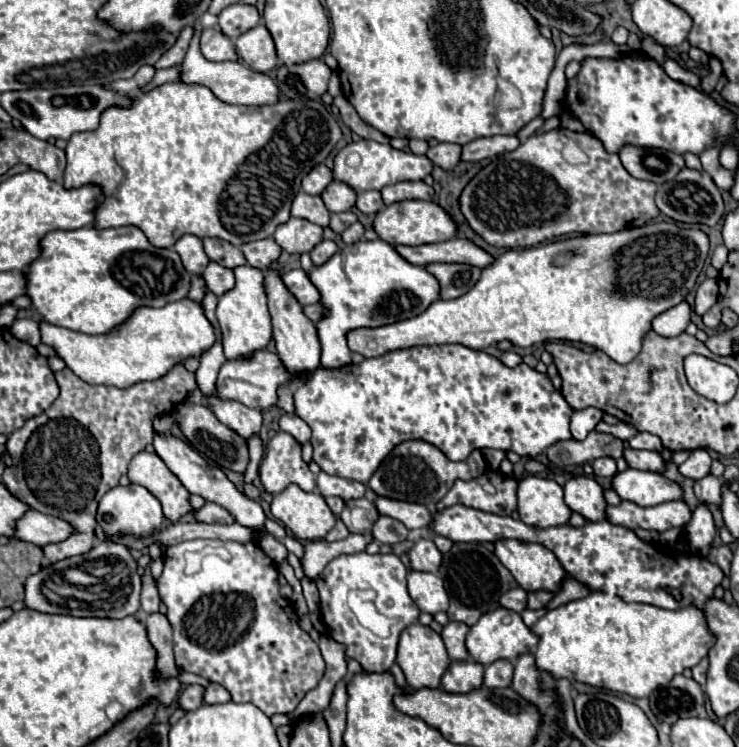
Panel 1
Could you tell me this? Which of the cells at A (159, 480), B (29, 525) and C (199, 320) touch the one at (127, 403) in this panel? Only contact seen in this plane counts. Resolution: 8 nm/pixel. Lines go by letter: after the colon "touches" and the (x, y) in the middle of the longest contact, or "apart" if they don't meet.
A: touches (131, 458)
B: touches (62, 520)
C: touches (117, 386)

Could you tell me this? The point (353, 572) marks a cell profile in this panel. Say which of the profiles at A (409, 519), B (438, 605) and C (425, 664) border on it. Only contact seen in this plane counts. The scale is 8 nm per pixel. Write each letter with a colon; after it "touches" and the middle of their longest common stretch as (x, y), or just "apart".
A: apart
B: touches (410, 595)
C: touches (399, 638)

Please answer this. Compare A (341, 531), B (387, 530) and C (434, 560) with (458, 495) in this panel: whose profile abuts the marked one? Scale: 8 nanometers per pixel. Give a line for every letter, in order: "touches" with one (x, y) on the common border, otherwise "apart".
A: apart
B: apart
C: apart

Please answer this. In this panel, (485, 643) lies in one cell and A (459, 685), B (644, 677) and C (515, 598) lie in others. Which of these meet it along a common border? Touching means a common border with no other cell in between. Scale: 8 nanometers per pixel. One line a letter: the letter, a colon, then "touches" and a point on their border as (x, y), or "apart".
A: touches (477, 662)
B: touches (537, 639)
C: touches (509, 609)

